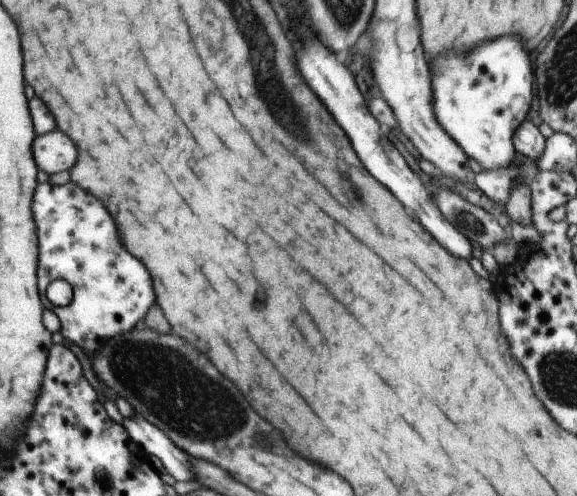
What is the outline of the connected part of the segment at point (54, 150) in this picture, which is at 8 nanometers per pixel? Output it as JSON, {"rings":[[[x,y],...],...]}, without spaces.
{"rings":[[[48,132],[34,140],[34,160],[46,174],[70,170],[76,164],[78,152],[74,142],[62,132]]]}

